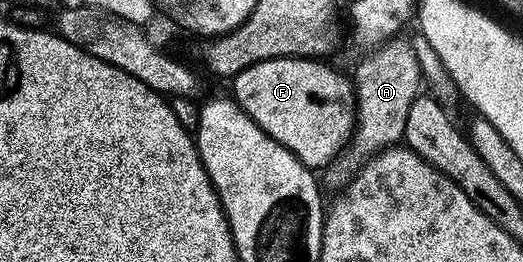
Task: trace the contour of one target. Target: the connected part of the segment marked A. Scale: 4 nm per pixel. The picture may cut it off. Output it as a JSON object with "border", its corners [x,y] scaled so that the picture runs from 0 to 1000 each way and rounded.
{"border":[[[751,145],[713,183],[681,260],[677,332],[681,340],[681,477],[663,565],[618,645],[616,687],[621,706],[656,721],[658,706],[681,668],[692,630],[711,607],[721,580],[763,553],[776,496],[776,435],[784,405],[807,351],[803,240],[793,179],[767,145]]]}

